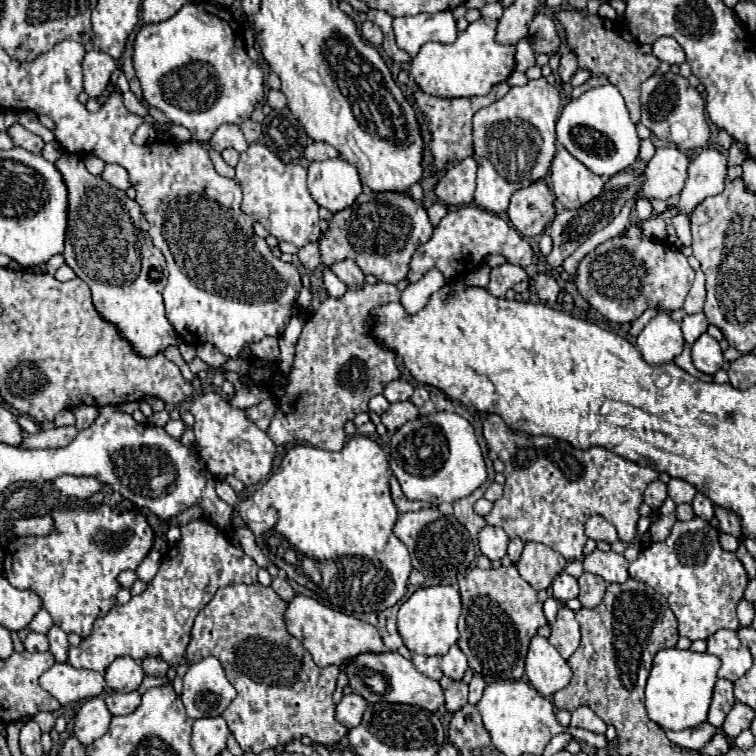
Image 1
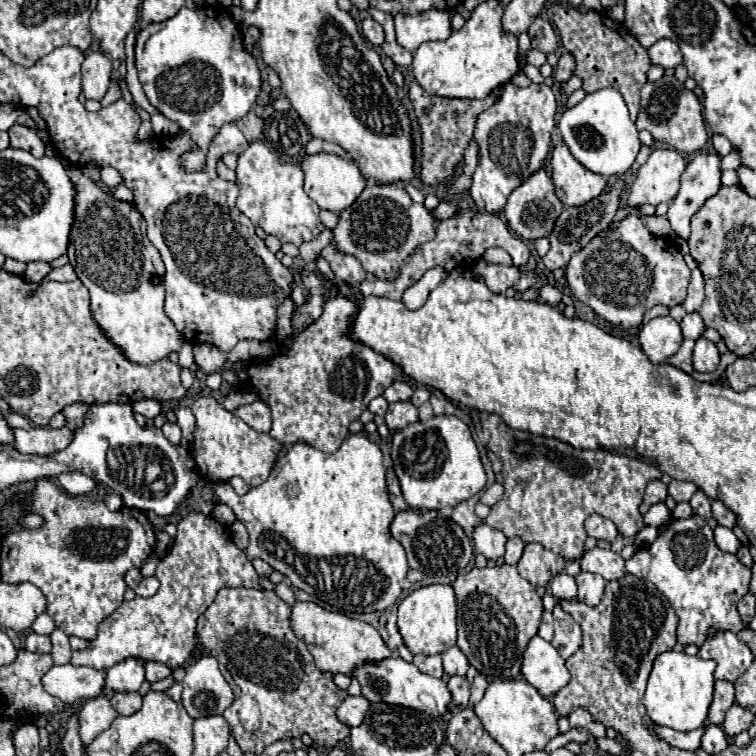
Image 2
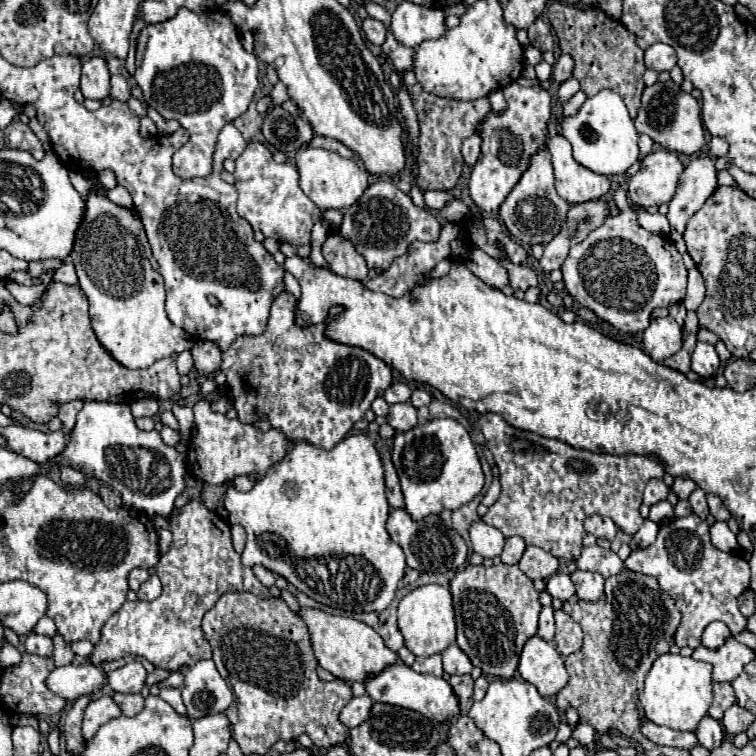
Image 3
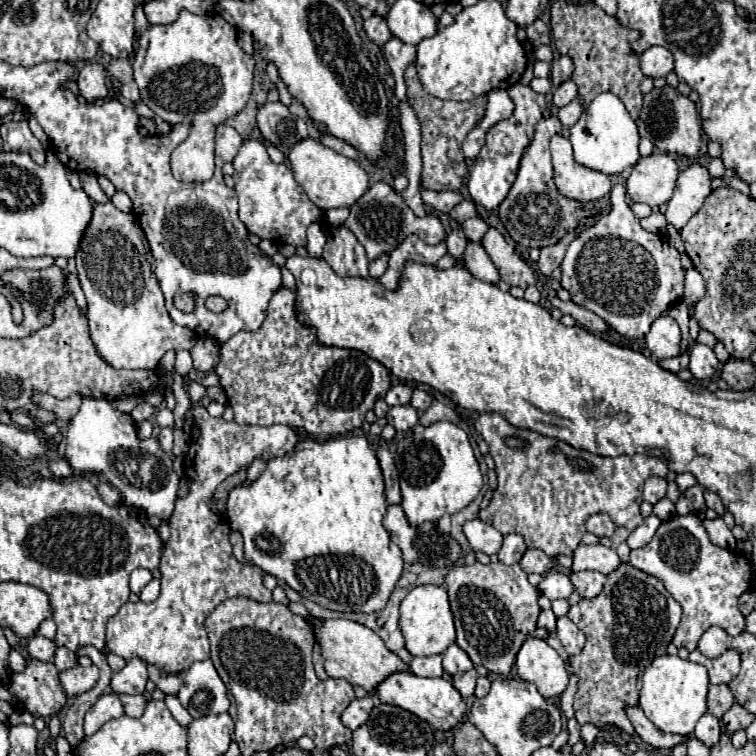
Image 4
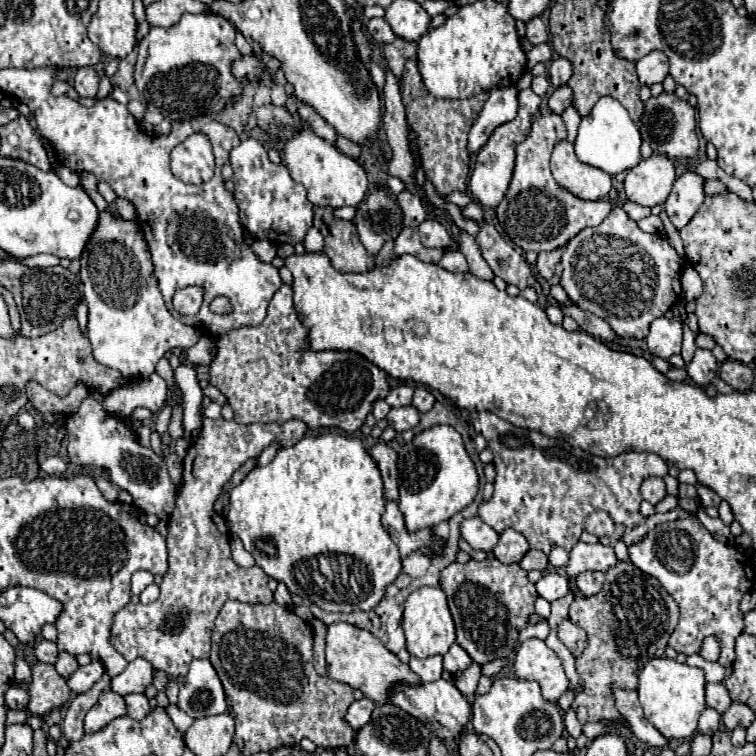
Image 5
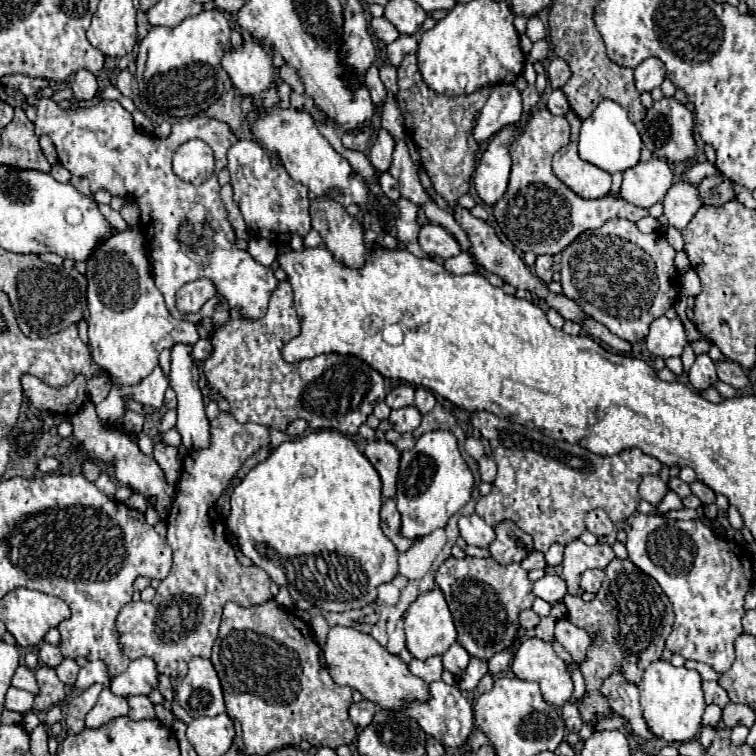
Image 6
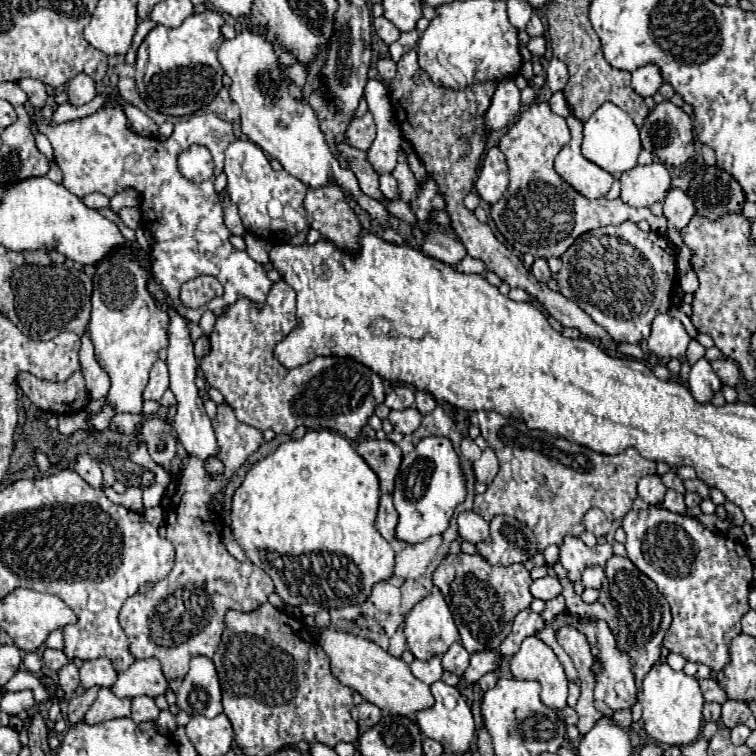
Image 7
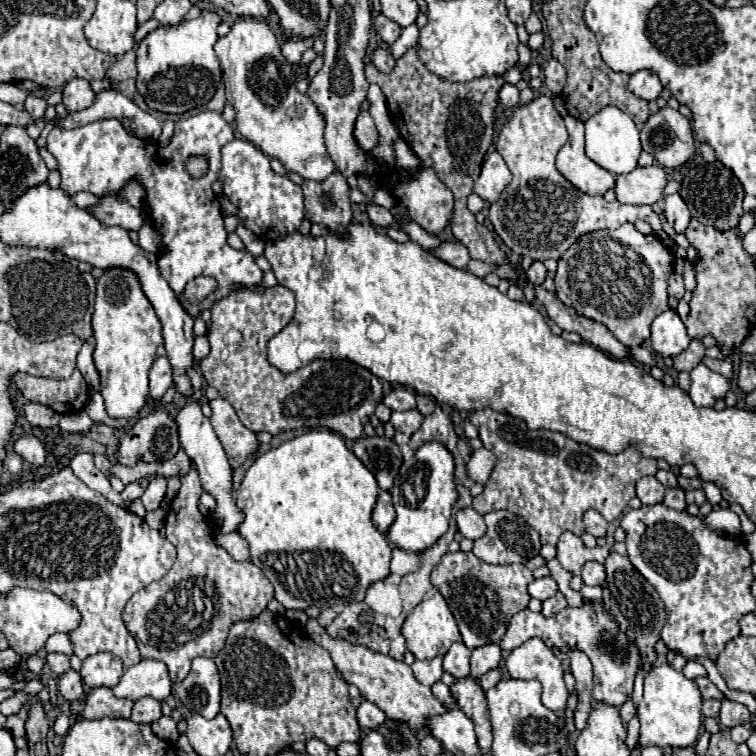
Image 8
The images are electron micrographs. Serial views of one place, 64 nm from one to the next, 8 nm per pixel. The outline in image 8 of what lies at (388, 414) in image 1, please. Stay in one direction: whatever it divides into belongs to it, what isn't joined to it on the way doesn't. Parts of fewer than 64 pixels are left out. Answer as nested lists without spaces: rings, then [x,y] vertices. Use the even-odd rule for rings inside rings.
[[[418,410],[392,412],[392,416],[390,416],[390,424],[396,428],[396,432],[402,432],[406,436],[412,436],[420,428],[422,420],[424,420],[424,416]]]

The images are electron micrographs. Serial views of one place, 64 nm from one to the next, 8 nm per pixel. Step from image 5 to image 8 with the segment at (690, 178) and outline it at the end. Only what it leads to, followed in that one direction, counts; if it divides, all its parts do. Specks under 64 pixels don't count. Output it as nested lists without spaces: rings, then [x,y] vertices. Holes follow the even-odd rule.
[[[676,192],[676,194],[670,194],[664,198],[664,216],[668,220],[668,224],[678,232],[682,234],[686,228],[688,228],[688,222],[690,222],[690,210],[686,206],[686,202],[682,200],[682,196]]]

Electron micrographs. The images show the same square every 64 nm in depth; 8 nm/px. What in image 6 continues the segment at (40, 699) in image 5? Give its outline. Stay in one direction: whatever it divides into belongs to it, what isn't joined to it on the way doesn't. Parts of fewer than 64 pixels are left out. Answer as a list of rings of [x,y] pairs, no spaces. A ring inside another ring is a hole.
[[[38,666],[36,680],[40,692],[34,696],[32,710],[46,712],[48,708],[62,704],[66,700],[66,686],[59,680],[55,669],[50,666]]]

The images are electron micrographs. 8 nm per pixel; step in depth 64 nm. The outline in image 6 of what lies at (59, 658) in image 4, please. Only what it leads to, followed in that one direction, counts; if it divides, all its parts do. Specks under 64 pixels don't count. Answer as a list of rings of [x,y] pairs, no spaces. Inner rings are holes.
[[[64,658],[58,666],[56,666],[56,674],[58,674],[58,678],[68,686],[68,688],[72,688],[74,686],[74,682],[76,682],[76,672],[78,672],[78,664],[76,664],[76,660],[72,660],[72,658]]]

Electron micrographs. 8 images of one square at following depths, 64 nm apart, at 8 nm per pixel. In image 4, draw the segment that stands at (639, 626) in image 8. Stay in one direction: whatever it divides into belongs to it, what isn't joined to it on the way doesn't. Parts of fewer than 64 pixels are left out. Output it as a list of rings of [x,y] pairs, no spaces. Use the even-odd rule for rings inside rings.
[[[620,564],[616,572],[606,576],[606,584],[600,598],[580,600],[576,606],[568,610],[568,618],[586,634],[586,646],[578,656],[570,656],[566,664],[568,674],[578,676],[578,690],[574,696],[574,710],[578,724],[592,722],[598,728],[606,724],[614,724],[620,730],[636,736],[630,718],[626,716],[628,706],[638,706],[638,692],[640,692],[640,676],[652,664],[654,658],[666,654],[666,646],[672,642],[672,636],[680,624],[682,608],[680,604],[666,592],[658,578],[644,574],[630,564]]]

